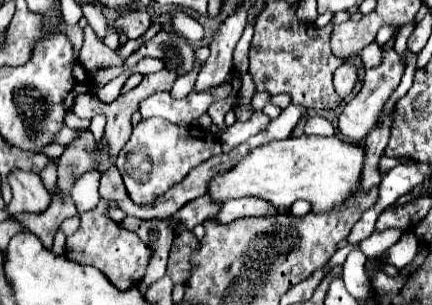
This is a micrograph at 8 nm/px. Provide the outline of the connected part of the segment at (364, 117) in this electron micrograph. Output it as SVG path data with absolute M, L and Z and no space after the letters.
M383 46L381 48L383 48L383 59L381 59L381 63L379 63L377 67L365 71L365 81L363 81L361 91L357 93L355 99L351 99L351 101L343 107L343 113L339 115L339 131L343 133L345 139L349 139L349 141L353 141L353 143L363 141L363 139L367 137L367 133L375 127L377 117L379 117L385 101L387 101L389 95L397 89L397 85L399 85L399 81L401 81L401 77L403 77L403 71L405 71L405 65L401 63L401 57L395 53L393 48L384 49Z

